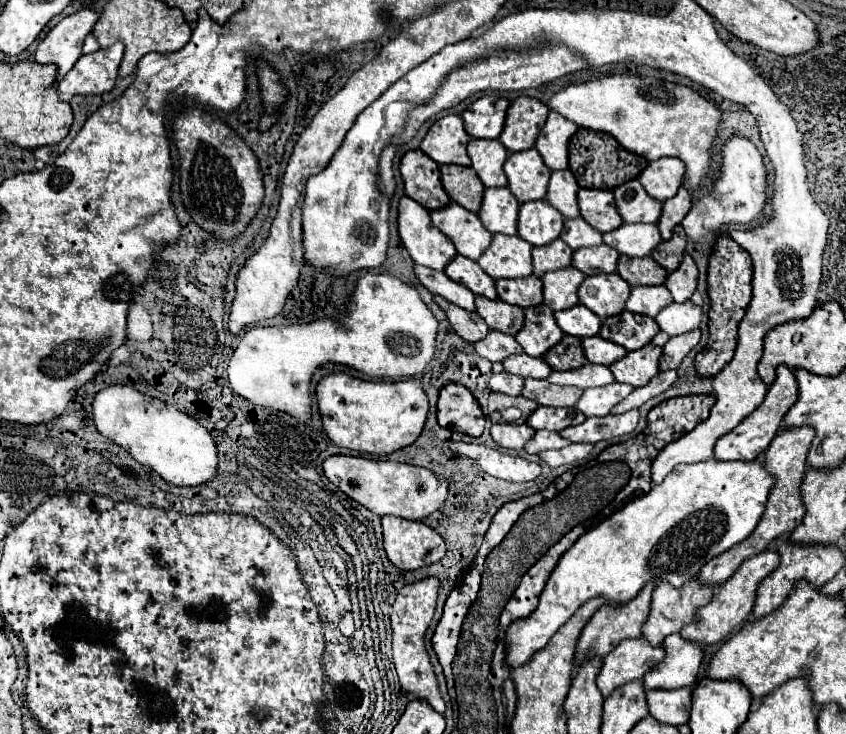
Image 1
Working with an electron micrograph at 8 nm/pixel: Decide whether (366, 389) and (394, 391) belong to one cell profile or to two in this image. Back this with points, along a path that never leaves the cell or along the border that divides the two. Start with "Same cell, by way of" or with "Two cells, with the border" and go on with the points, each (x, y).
Same cell, by way of (380, 391)

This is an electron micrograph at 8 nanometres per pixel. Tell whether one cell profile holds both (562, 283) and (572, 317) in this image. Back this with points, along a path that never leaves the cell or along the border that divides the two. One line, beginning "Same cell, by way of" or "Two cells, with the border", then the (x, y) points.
Two cells, with the border (554, 313), (559, 310), (567, 310), (567, 308), (573, 308), (573, 306), (576, 306), (579, 303)

